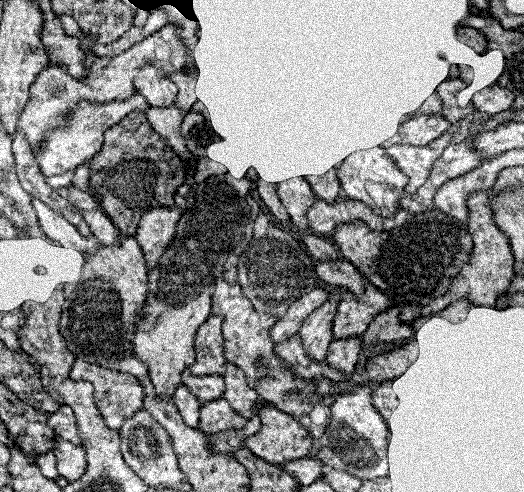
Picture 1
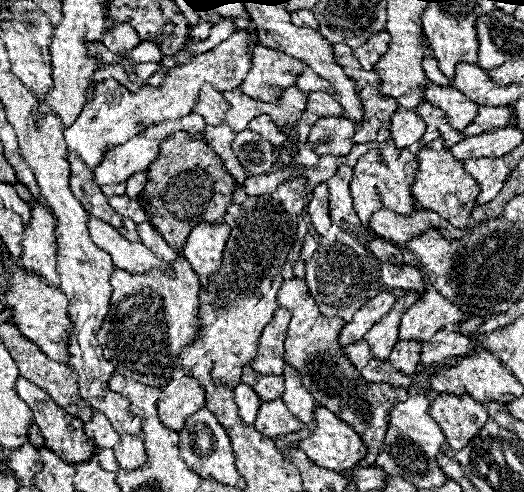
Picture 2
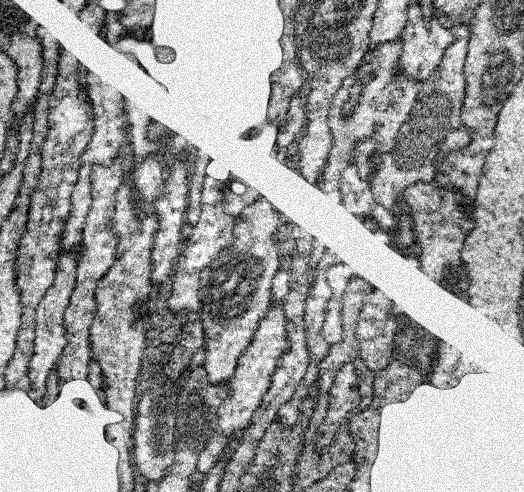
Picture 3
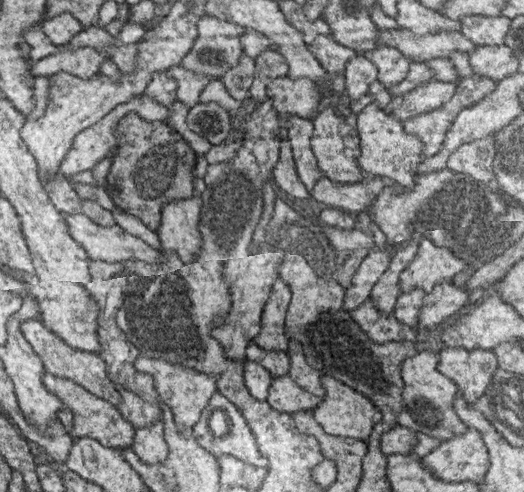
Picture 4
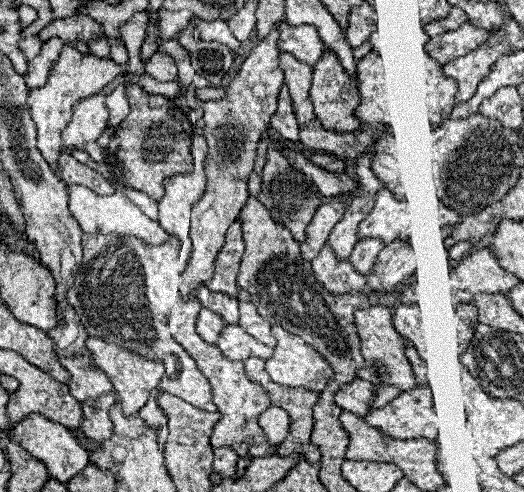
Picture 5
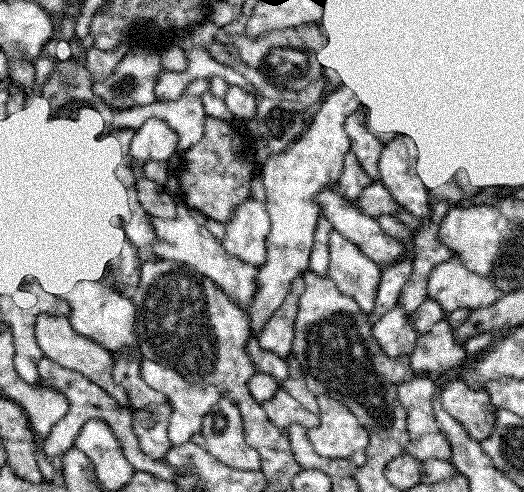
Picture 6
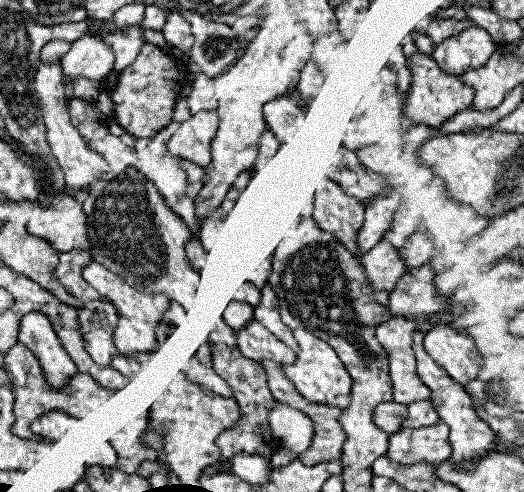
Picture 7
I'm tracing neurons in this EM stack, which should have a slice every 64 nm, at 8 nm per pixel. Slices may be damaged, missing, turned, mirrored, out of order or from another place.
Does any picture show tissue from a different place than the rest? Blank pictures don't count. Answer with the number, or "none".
3

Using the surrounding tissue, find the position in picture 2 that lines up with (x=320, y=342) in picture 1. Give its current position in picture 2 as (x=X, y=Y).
(x=383, y=349)

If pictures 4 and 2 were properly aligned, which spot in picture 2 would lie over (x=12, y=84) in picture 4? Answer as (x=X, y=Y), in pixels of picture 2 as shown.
(x=63, y=85)

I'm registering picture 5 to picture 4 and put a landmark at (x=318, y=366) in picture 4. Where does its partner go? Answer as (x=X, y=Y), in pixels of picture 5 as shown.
(x=270, y=316)

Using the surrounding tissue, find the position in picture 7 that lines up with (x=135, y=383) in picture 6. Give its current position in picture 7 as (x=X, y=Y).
(x=77, y=283)

